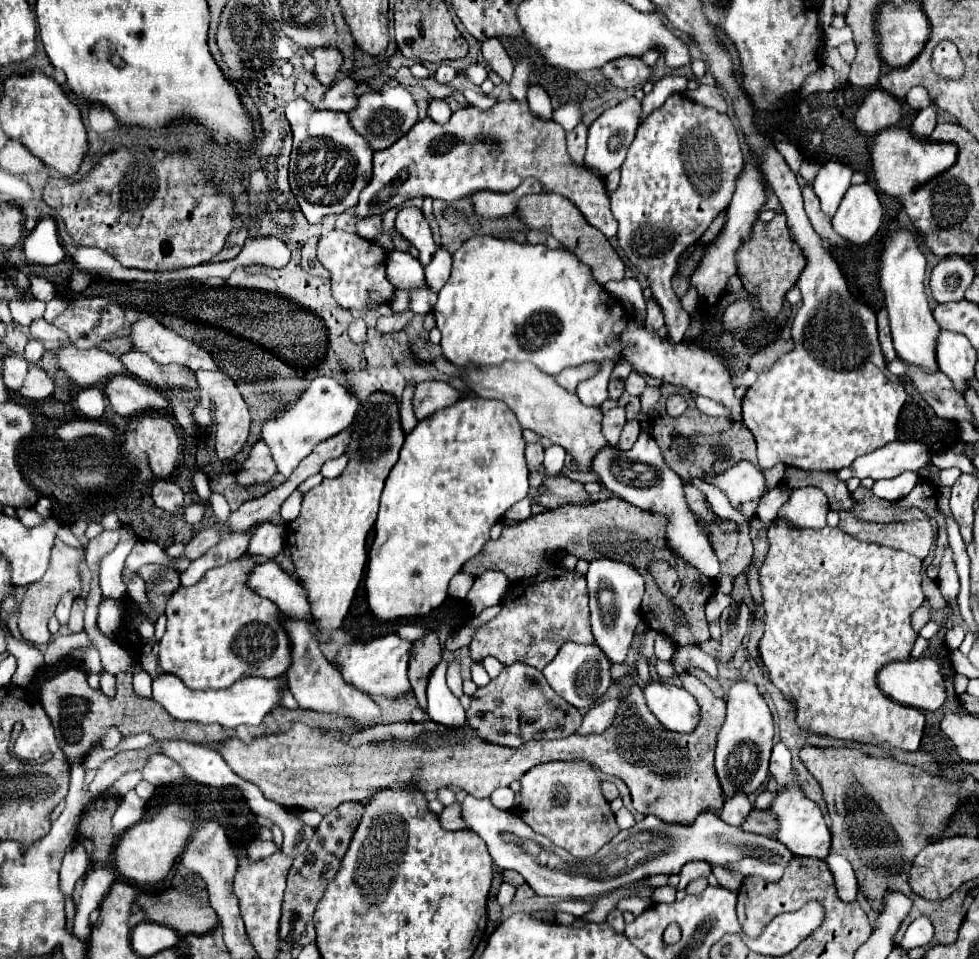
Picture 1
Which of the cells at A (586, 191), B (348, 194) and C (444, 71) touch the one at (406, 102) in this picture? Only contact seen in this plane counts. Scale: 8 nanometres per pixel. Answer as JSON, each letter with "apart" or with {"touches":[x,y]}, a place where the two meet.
{"A":{"touches":[397,139]},"B":{"touches":[359,133]},"C":"apart"}

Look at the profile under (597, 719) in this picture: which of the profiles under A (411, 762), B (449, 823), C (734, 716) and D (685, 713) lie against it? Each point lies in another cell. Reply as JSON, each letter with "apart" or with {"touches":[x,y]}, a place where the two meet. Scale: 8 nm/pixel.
{"A":{"touches":[606,728]},"B":"apart","C":"apart","D":"apart"}

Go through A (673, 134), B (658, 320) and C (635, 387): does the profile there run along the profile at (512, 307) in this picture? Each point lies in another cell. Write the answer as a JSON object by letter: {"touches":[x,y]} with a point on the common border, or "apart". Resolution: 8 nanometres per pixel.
{"A":{"touches":[673,342]},"B":{"touches":[650,329]},"C":{"touches":[638,372]}}

